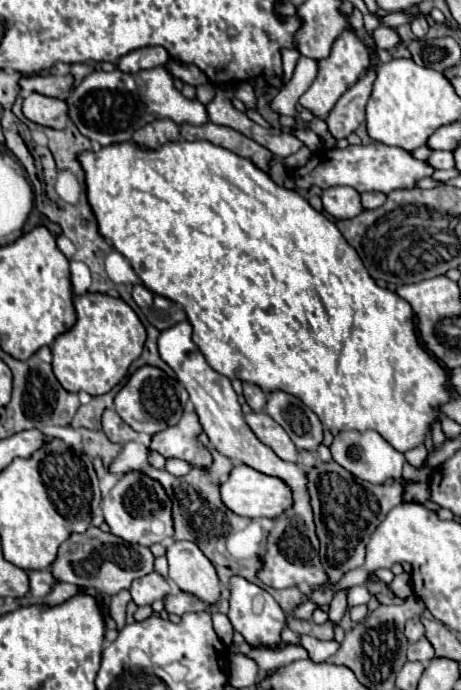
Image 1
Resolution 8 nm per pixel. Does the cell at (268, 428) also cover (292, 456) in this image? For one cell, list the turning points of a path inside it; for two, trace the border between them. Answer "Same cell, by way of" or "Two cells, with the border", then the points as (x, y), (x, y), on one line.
Same cell, by way of (276, 444)

